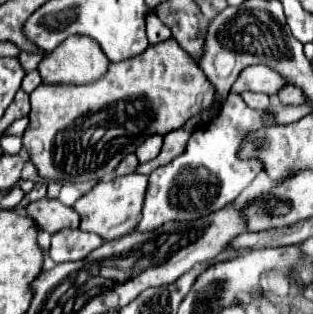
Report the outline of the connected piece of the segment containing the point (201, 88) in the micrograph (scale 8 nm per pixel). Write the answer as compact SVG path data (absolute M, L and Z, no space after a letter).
M176 39L150 45L142 55L126 59L122 63L110 63L104 77L86 85L40 85L30 93L30 125L24 133L24 149L30 161L36 165L40 177L60 183L80 183L90 179L102 179L114 173L118 163L138 149L138 145L150 135L166 135L180 129L190 117L208 109L212 103L214 87L202 73L202 69L190 59Z

